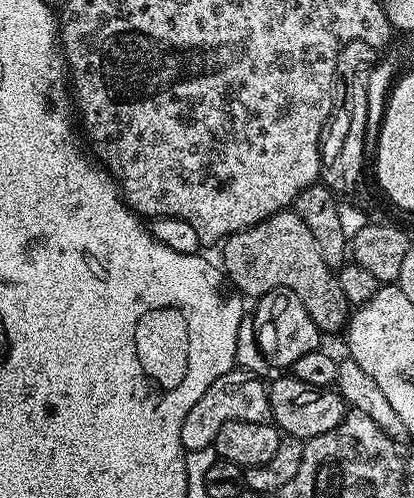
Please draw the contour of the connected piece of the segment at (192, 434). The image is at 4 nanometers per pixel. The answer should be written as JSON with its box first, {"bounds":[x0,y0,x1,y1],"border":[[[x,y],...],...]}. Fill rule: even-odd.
{"bounds":[181,369,271,452],"border":[[[234,369],[223,373],[223,377],[219,377],[219,381],[215,381],[215,385],[211,385],[211,389],[207,389],[207,393],[203,393],[203,397],[195,401],[195,405],[191,405],[191,413],[187,413],[183,421],[181,440],[186,452],[198,451],[212,444],[215,433],[219,433],[219,429],[227,425],[227,421],[264,423],[270,416],[271,405],[266,380],[256,379],[245,371]]]}

